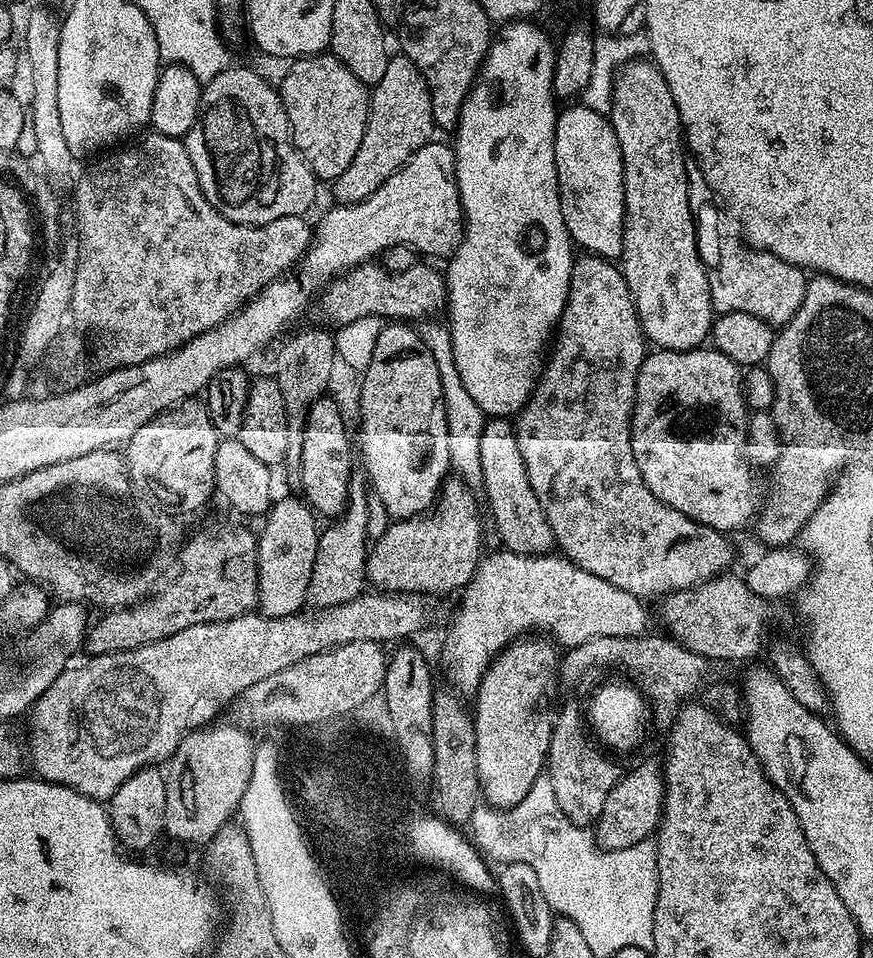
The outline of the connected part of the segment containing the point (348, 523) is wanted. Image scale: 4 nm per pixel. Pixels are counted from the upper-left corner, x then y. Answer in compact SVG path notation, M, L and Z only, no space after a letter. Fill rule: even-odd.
M354 474L348 483L348 505L332 523L329 523L332 525L328 529L325 527L321 531L312 581L308 587L308 600L316 603L317 609L327 610L345 604L365 591L370 551L370 539L366 530L369 491L369 481L363 475Z

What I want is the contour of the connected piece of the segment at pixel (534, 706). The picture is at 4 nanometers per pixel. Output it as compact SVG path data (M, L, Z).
M521 638L508 645L486 670L486 674L482 678L480 687L474 693L476 699L476 712L474 711L474 719L476 722L476 753L478 754L478 778L480 779L480 790L483 799L494 808L513 808L518 802L522 802L522 798L526 798L526 794L530 794L530 786L534 786L534 782L545 771L548 763L548 751L550 750L550 738L552 737L552 725L554 723L553 713L548 713L544 707L548 704L548 691L552 688L552 671L558 668L558 651L557 645L548 638Z

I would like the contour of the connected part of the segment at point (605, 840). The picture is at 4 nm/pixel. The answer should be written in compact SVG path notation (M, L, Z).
M659 759L644 760L637 768L625 771L614 790L610 790L610 798L606 798L606 806L594 825L596 845L613 852L640 844L659 829L663 814L664 769Z

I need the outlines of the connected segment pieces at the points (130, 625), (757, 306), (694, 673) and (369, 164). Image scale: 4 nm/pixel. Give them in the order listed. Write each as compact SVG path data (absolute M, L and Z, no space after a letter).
M220 528L213 536L200 536L190 541L188 548L196 553L168 585L157 587L148 599L131 608L105 611L101 615L104 617L87 629L87 655L129 652L131 648L170 638L170 634L178 634L178 630L186 630L190 626L249 615L258 604L257 539L257 533L248 528Z
M694 162L688 165L688 197L697 225L712 224L712 236L716 239L716 261L708 268L713 309L717 313L754 314L773 326L788 324L798 306L802 306L802 298L806 294L809 277L805 269L778 258L773 252L762 252L749 246L736 221L722 211L702 170Z
M645 634L643 636L627 636L614 638L603 636L594 638L576 648L567 649L562 656L562 672L568 676L580 676L591 668L628 668L632 675L631 683L649 701L651 699L660 708L665 708L671 714L679 713L685 702L691 701L692 696L704 684L704 675L710 667L709 661L692 653L691 650L677 644L675 639L663 640L660 636Z
M393 55L386 66L386 74L382 74L382 78L371 89L368 121L362 134L362 146L358 146L354 162L350 162L350 166L346 166L346 170L342 170L340 177L331 185L333 194L338 198L337 201L340 204L361 204L366 198L370 198L370 194L374 194L374 190L378 190L378 186L382 186L382 182L390 178L390 174L399 170L415 152L422 150L422 146L430 143L433 139L432 132L434 133L432 99L428 93L426 78L418 70L418 66L410 62L408 56Z

